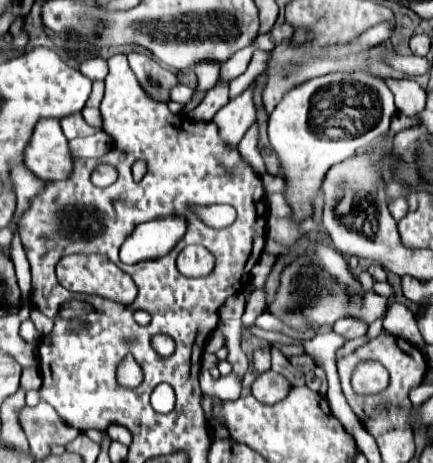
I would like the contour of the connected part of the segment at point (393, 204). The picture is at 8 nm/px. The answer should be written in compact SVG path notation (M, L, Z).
M404 197L396 198L389 203L389 211L397 222L406 215L407 210L408 203Z

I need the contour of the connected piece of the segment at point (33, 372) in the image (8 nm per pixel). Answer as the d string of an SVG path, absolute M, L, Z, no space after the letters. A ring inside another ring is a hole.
M25 367L23 373L21 373L21 387L25 391L31 391L31 389L39 389L41 387L41 373L37 367Z

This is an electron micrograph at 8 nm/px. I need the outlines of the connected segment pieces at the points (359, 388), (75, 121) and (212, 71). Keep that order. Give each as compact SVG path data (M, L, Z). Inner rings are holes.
M361 361L353 369L355 393L359 395L377 395L389 387L389 371L379 361Z
M73 113L63 117L63 133L67 139L75 139L75 137L89 137L95 135L99 129L91 127L85 123L85 119L81 117L81 113Z
M197 65L197 69L193 69L197 79L199 79L199 85L195 91L199 93L205 93L209 91L215 83L217 83L217 77L219 77L219 65Z

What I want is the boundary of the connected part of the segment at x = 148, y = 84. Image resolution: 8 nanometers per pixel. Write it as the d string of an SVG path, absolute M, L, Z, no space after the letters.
M129 53L129 65L133 73L137 75L137 81L145 89L145 93L155 99L169 103L169 93L175 85L179 85L175 73L169 69L163 69L151 55L147 53Z

